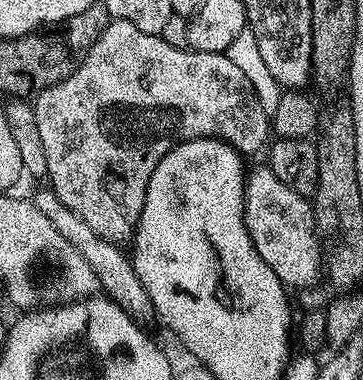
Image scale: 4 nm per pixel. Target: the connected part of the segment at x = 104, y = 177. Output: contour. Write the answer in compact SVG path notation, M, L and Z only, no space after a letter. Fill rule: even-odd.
M109 20L106 31L98 35L94 47L77 65L76 70L62 83L54 83L46 87L41 93L35 94L34 108L38 119L38 132L42 139L42 147L46 151L46 167L48 168L47 180L50 187L82 219L93 231L98 231L102 239L114 242L115 245L123 246L131 242L132 234L136 231L136 220L140 218L142 207L146 203L146 187L150 183L150 175L154 175L154 167L181 141L193 141L196 137L216 137L219 141L225 141L233 145L236 152L241 155L256 153L265 148L270 141L270 114L264 110L262 103L258 103L258 95L254 95L254 87L250 87L250 79L246 79L245 73L234 63L230 63L227 53L198 53L194 49L179 49L172 47L163 41L160 35L138 31L134 23L125 21Z

